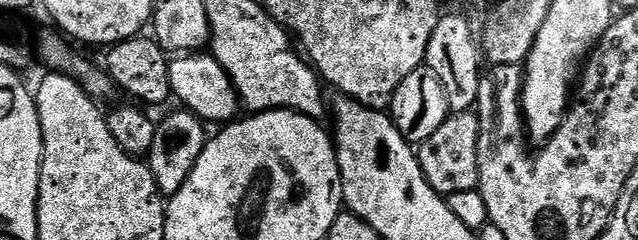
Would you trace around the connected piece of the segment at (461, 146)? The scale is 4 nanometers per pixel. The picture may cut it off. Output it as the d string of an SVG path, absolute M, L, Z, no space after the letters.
M473 109L459 110L451 113L450 117L428 136L417 147L418 163L422 165L428 184L437 194L449 196L456 192L472 192L478 189L480 180L480 160L478 150L484 141L484 122L474 115Z

